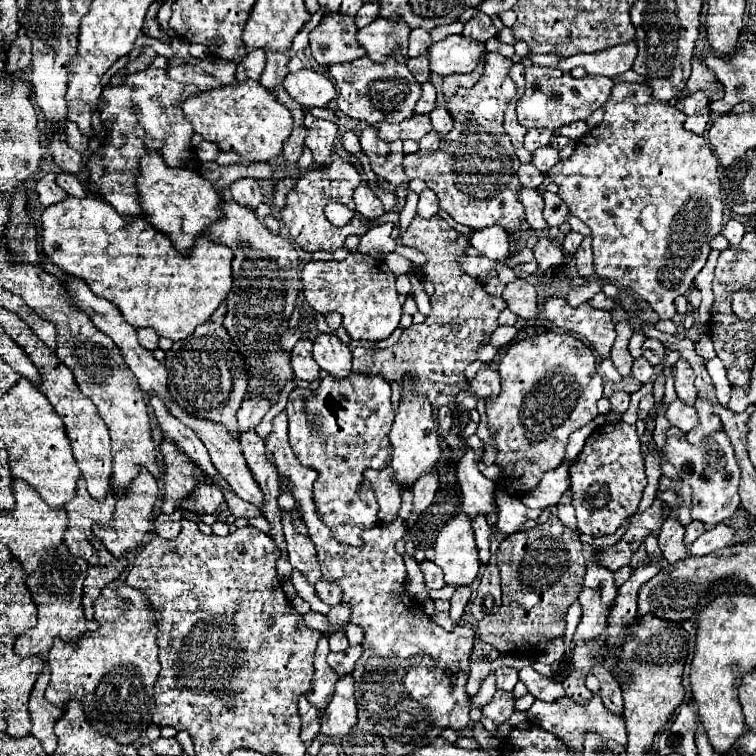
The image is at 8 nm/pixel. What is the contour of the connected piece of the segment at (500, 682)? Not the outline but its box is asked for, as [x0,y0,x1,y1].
[497,668,519,690]

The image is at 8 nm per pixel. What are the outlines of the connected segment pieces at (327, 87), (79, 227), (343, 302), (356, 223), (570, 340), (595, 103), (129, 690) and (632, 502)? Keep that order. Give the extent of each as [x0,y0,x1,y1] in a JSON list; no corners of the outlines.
[[283,68,335,106],[41,196,231,340],[301,252,401,340],[281,156,367,252],[485,332,603,496],[517,66,613,130],[45,582,159,746],[571,422,647,538]]

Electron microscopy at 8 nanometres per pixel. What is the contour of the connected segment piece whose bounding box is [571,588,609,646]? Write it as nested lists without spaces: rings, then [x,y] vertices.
[[[583,588],[579,594],[579,604],[583,608],[583,618],[581,618],[581,624],[577,626],[573,640],[571,640],[573,646],[577,646],[579,642],[585,642],[585,640],[599,638],[603,634],[603,630],[607,628],[609,608],[605,608],[601,604],[599,592],[595,592],[591,588]]]

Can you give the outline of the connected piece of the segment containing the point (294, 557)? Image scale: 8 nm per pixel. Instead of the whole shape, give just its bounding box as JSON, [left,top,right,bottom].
[281,510,321,584]

